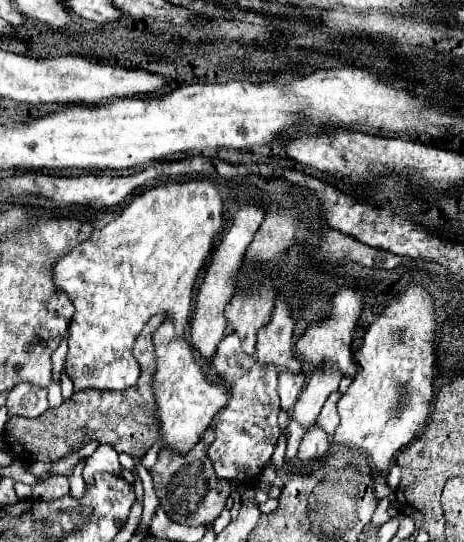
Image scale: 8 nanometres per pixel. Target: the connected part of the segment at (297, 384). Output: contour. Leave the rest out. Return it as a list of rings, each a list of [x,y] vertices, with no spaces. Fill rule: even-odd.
[[[282,370],[280,374],[278,374],[278,380],[280,380],[280,384],[278,384],[278,394],[280,394],[280,406],[284,408],[284,410],[292,410],[292,406],[296,404],[296,400],[298,400],[298,394],[300,394],[300,388],[304,386],[304,372],[300,370],[300,372],[292,372],[292,370]]]

